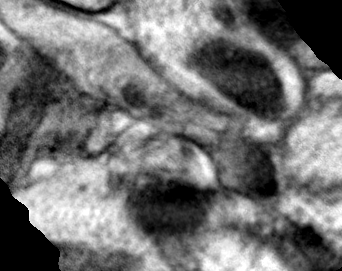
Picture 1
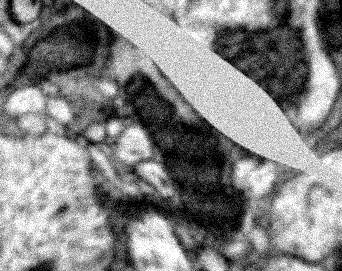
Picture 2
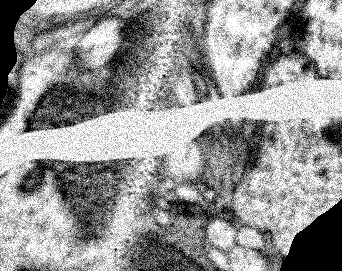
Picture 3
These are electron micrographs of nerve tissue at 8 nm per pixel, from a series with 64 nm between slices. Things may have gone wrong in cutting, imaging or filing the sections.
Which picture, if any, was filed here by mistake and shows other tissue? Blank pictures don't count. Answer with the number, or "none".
none

